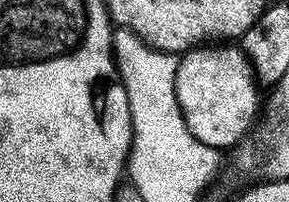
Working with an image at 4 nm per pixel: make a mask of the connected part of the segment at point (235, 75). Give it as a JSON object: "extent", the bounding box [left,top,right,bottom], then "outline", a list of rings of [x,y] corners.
{"extent":[175,44,261,148],"outline":[[[203,44],[179,58],[175,73],[177,104],[189,132],[206,146],[234,148],[247,137],[261,114],[258,89],[251,62],[238,45]]]}

